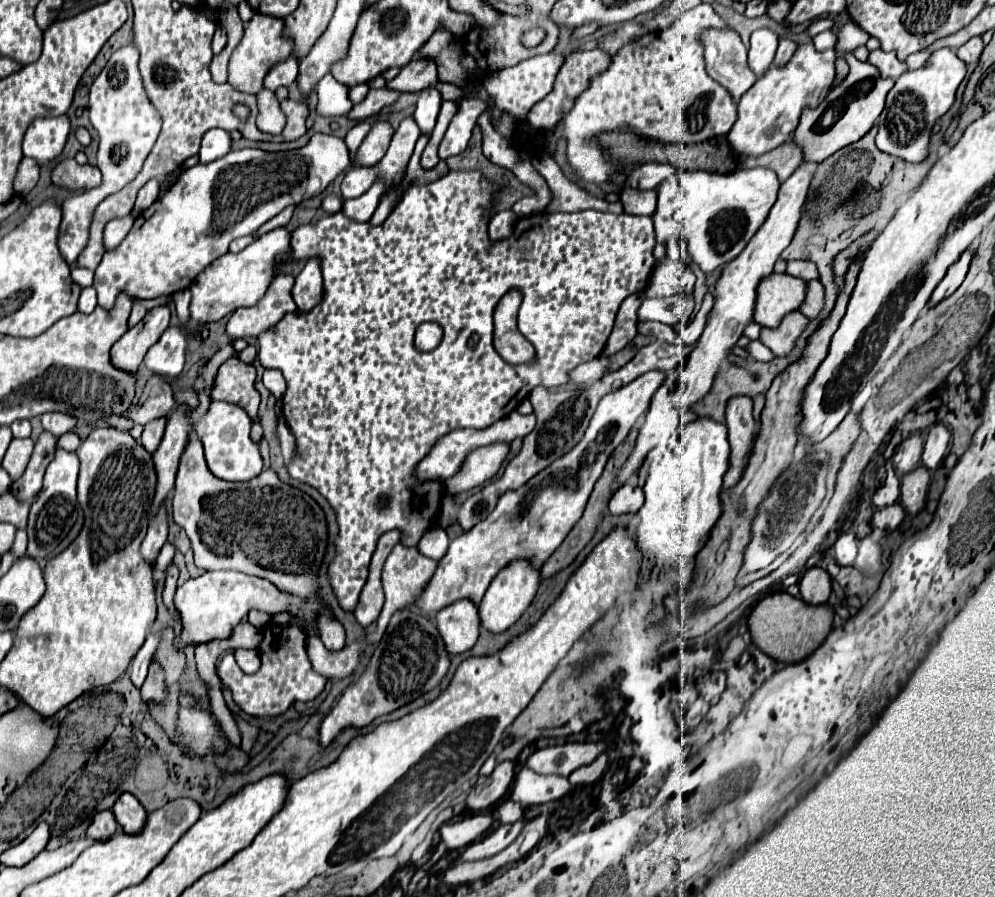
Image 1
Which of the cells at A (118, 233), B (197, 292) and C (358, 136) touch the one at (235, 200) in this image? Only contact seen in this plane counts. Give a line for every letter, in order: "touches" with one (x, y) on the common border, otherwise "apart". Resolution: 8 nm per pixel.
A: touches (124, 236)
B: touches (206, 266)
C: touches (348, 149)

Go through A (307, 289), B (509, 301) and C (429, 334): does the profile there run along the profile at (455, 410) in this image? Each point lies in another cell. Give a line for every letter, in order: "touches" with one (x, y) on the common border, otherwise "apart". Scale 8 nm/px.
A: touches (322, 285)
B: touches (517, 328)
C: touches (416, 330)

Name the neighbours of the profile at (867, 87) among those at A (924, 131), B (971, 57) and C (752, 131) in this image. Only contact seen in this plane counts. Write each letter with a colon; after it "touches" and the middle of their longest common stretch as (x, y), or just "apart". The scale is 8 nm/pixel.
A: touches (885, 101)
B: apart
C: touches (810, 107)

